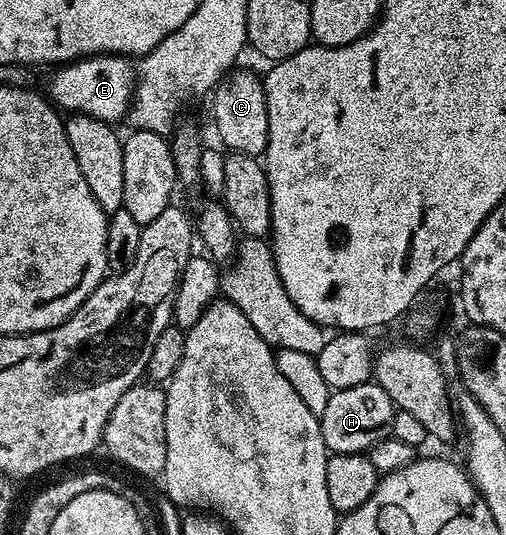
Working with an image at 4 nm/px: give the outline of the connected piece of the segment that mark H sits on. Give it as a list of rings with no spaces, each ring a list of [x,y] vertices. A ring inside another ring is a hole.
[[[374,381],[353,385],[353,389],[332,391],[325,411],[319,417],[321,433],[328,452],[336,455],[362,455],[370,452],[376,443],[391,435],[391,422],[396,410],[395,402],[391,400],[389,393],[385,393],[385,389],[381,389]]]

